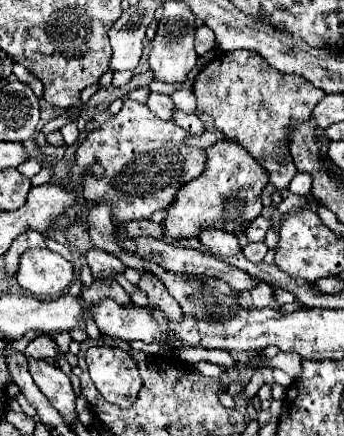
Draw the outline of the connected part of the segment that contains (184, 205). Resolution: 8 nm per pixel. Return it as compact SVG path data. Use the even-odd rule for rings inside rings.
M234 141L214 143L206 149L206 167L202 175L186 183L186 187L180 187L174 203L166 209L166 219L162 221L162 225L166 227L168 239L164 243L174 245L174 239L198 237L198 231L206 227L244 235L248 223L252 223L262 211L260 193L266 183L266 171L258 161L252 159L250 153L244 151L242 145Z

